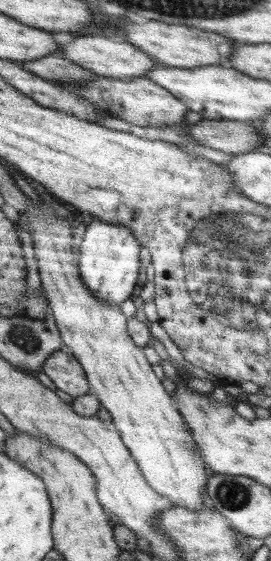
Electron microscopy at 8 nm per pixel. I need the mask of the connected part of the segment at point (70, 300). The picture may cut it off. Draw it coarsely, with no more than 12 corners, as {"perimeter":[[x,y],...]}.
{"perimeter":[[32,202],[42,289],[144,478],[203,510],[207,464],[121,309]]}

